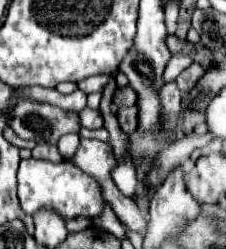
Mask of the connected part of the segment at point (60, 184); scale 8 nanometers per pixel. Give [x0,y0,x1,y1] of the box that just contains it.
[17,157,103,219]

